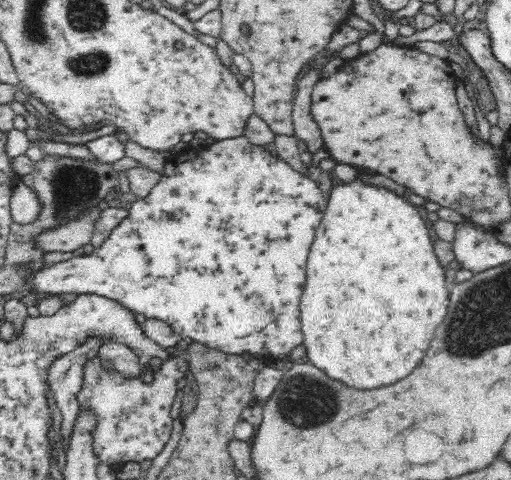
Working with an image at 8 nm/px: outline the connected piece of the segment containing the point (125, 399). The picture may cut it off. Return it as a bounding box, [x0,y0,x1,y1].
[79,355,192,464]

